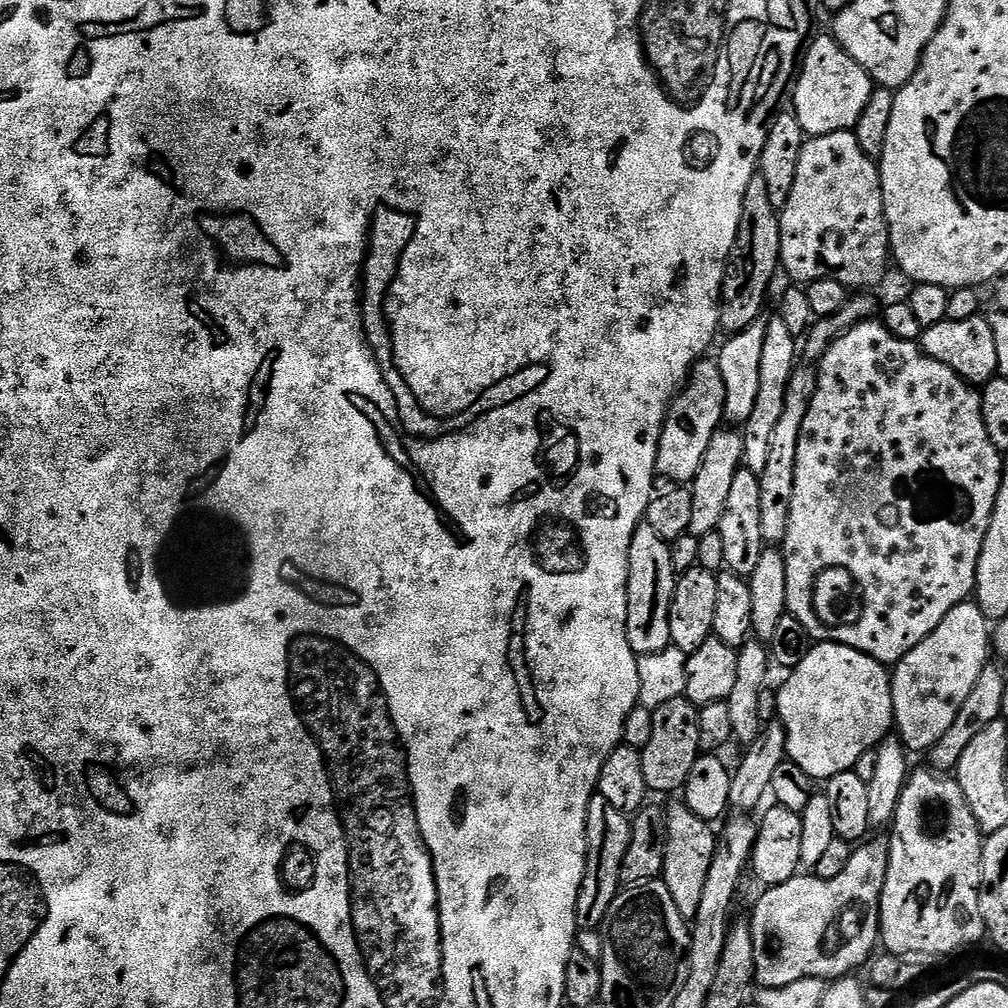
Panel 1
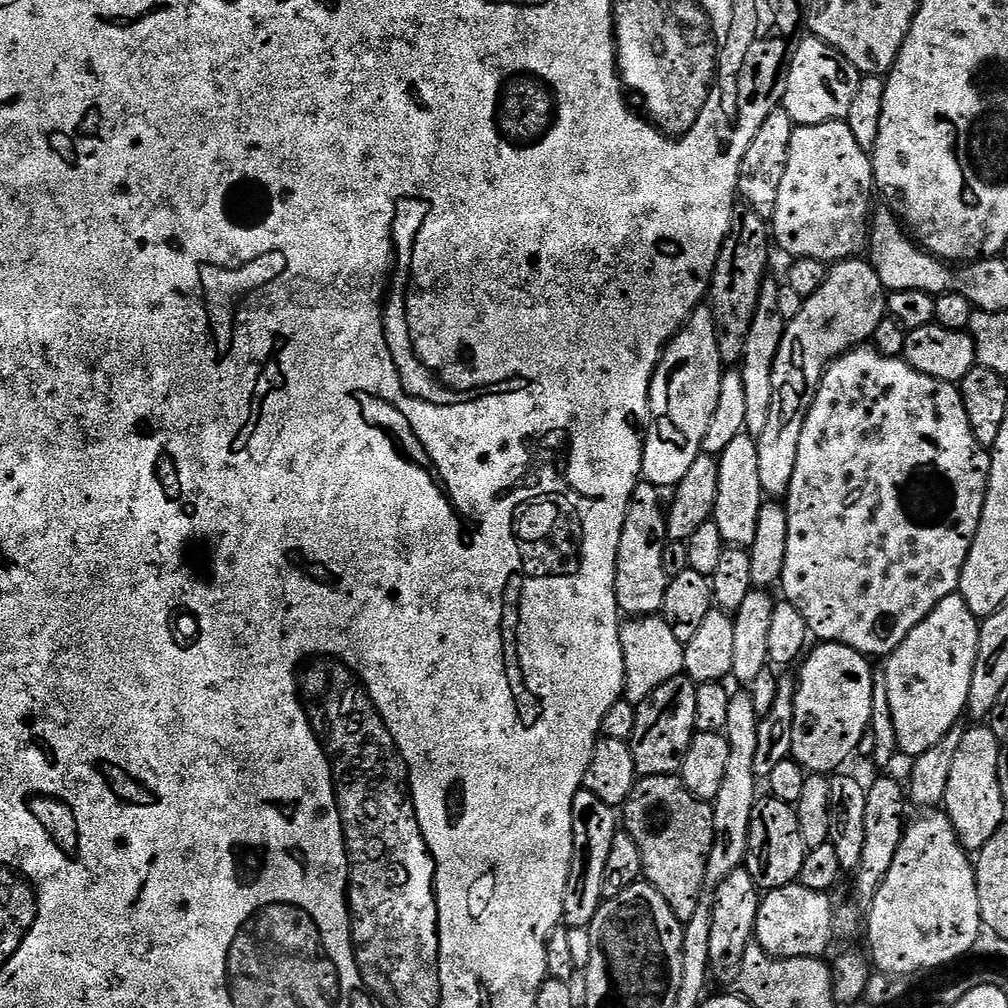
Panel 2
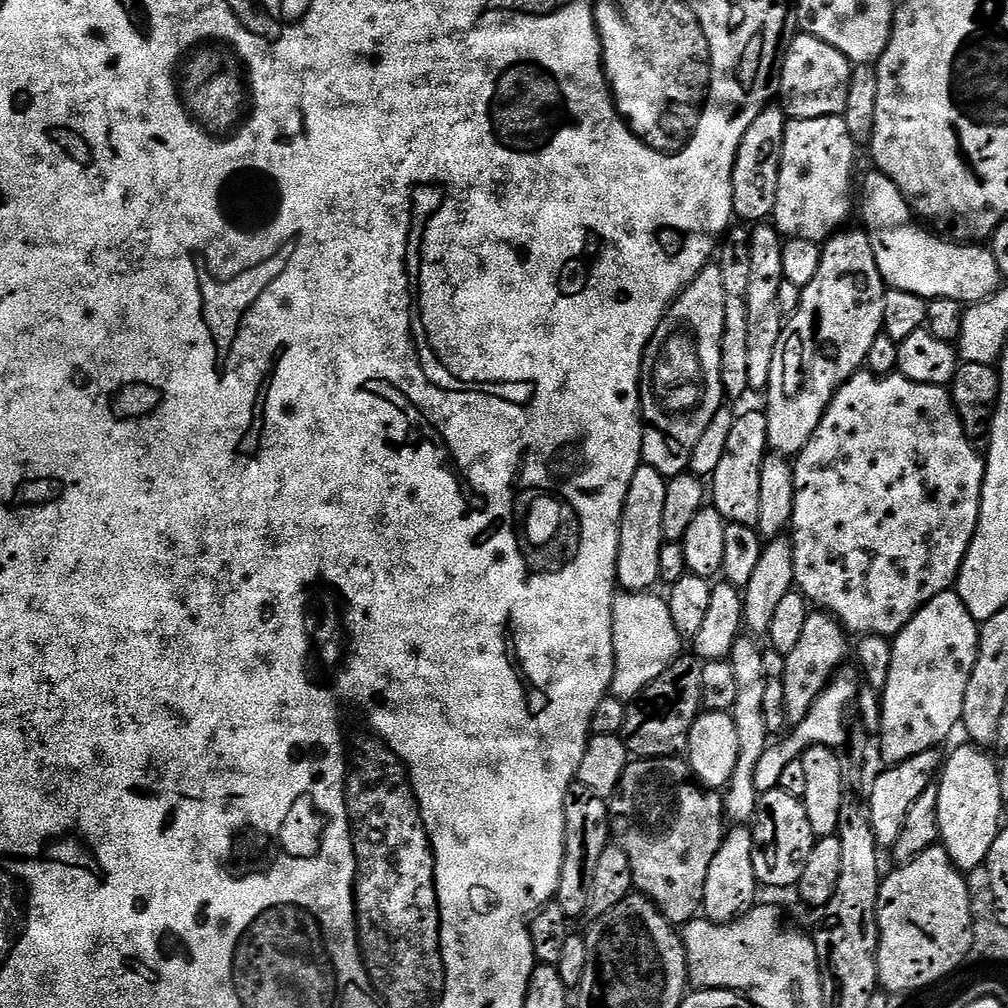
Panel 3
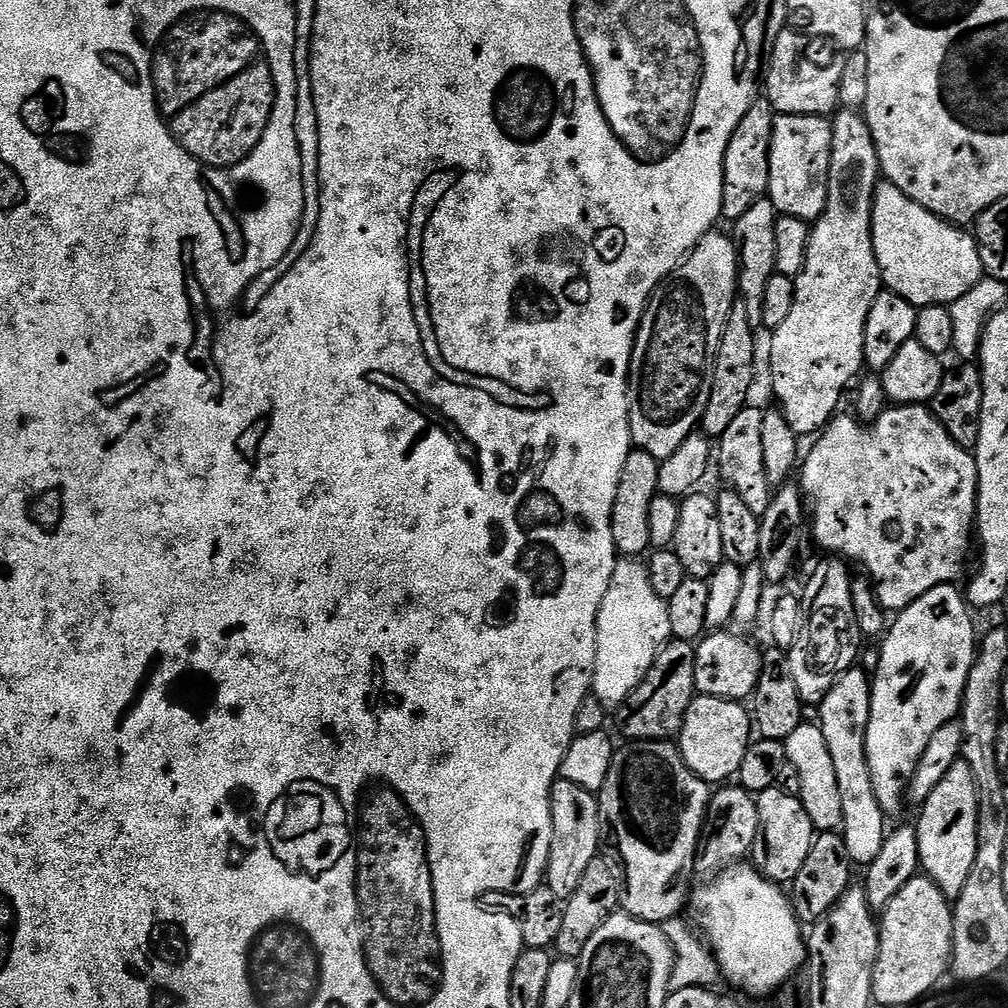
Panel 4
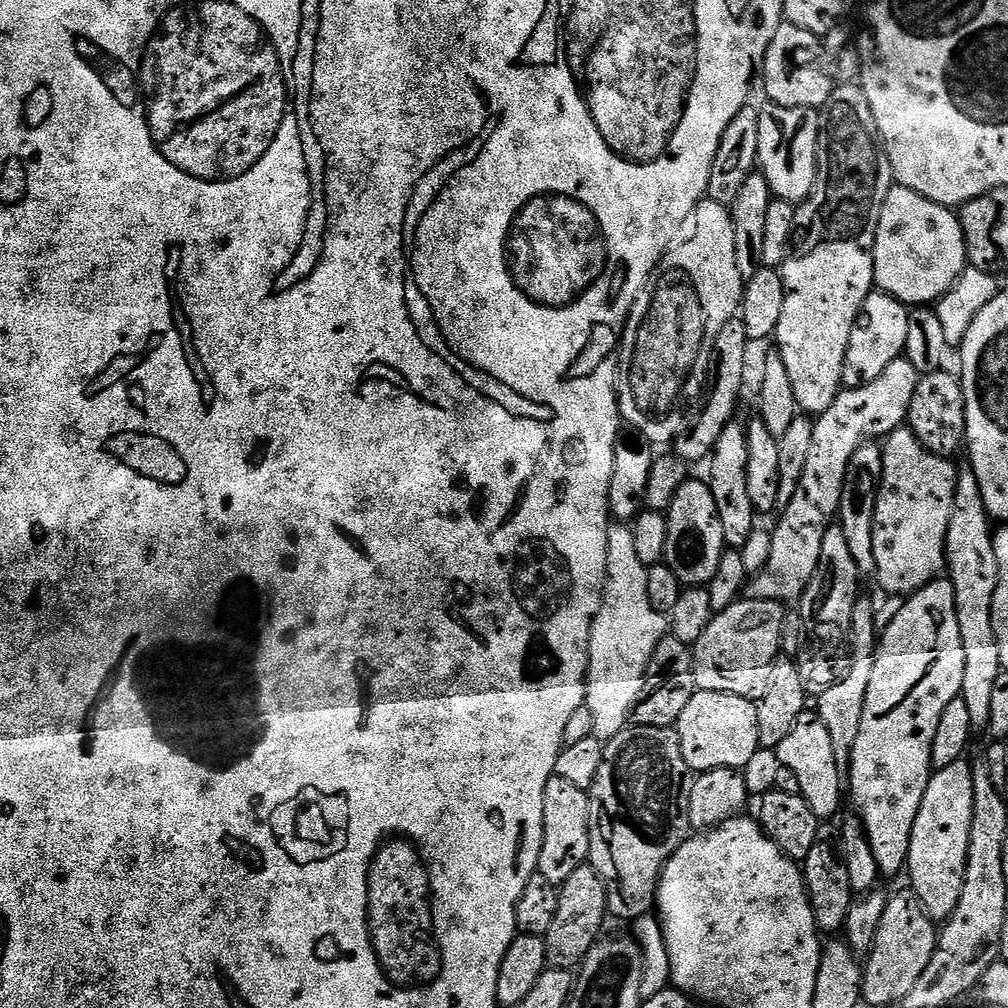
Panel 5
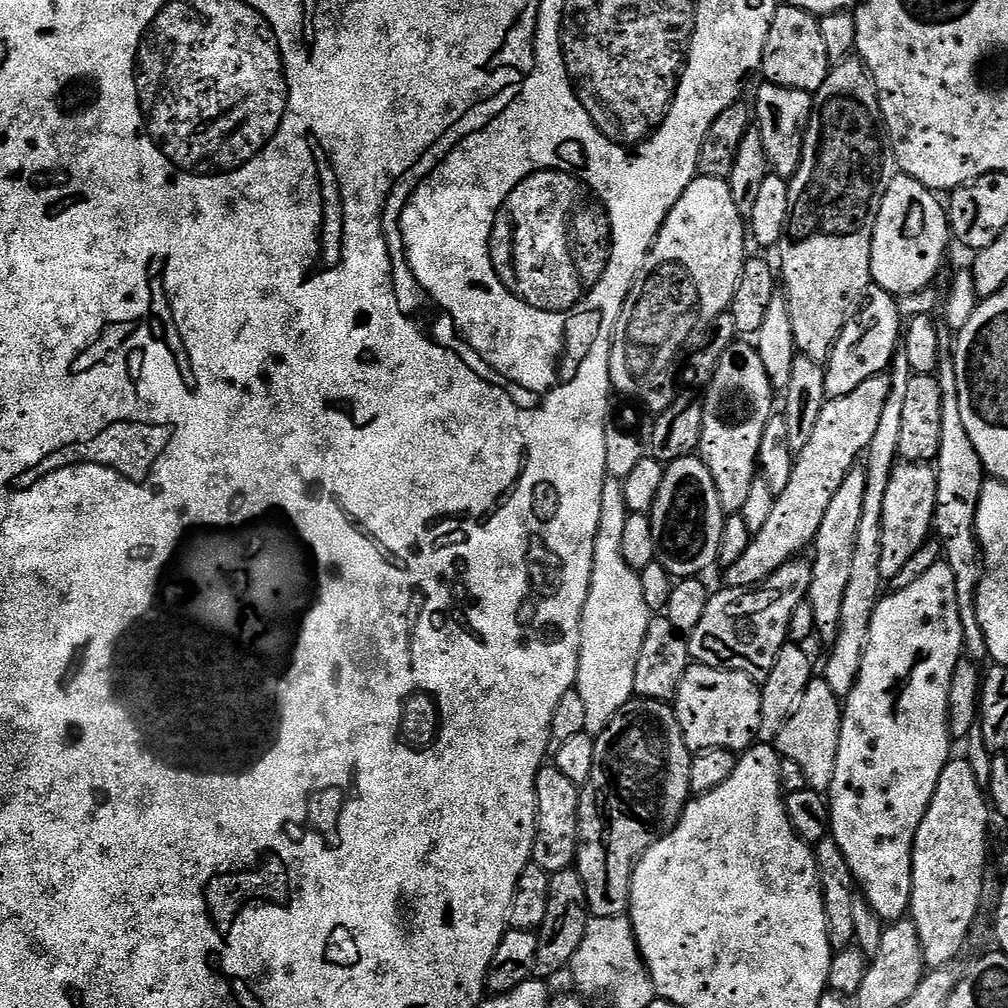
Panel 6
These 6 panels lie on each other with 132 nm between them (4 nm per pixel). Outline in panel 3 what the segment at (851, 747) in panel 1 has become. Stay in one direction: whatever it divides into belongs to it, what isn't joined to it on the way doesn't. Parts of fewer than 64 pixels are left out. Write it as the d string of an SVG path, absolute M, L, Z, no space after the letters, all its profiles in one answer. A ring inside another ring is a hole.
M841 670L836 673L828 689L814 702L810 714L806 714L806 718L802 723L795 725L791 729L792 733L789 731L783 737L785 740L781 744L776 744L776 742L769 743L767 750L762 754L762 758L758 758L758 766L756 767L757 785L779 785L782 770L786 766L790 766L790 762L799 760L808 748L822 747L829 750L840 750L840 747L843 746L848 738L848 711L853 711L858 695L857 673L848 671Z

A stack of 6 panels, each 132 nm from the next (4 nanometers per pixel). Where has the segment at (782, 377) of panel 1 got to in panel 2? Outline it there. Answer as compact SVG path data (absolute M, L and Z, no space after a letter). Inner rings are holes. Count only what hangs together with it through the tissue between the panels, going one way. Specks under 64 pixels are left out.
M765 279L760 291L760 305L758 310L754 310L754 322L746 334L744 359L738 368L742 384L746 386L746 422L744 426L751 435L757 438L766 430L766 422L770 418L770 406L774 398L774 386L772 385L774 358L778 358L778 346L782 346L786 327L786 322L782 318L782 309L778 307L780 286L779 279Z

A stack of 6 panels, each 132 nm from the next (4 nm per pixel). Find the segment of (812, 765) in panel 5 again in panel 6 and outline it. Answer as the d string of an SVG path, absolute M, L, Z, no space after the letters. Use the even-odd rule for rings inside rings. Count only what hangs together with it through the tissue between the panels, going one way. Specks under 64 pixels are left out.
M813 678L806 686L806 694L802 694L802 702L794 710L794 714L782 726L777 734L774 747L785 761L793 760L805 776L807 787L813 792L827 793L832 786L834 766L838 758L838 742L840 741L840 718L842 700L830 690L830 686L822 678Z

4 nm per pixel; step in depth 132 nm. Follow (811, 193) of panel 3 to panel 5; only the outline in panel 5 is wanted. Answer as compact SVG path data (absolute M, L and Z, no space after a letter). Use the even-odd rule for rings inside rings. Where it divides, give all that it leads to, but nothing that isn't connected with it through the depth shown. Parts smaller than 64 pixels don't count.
M771 102L765 105L760 108L758 118L758 170L766 178L775 199L802 202L816 185L820 112L814 108L787 108Z

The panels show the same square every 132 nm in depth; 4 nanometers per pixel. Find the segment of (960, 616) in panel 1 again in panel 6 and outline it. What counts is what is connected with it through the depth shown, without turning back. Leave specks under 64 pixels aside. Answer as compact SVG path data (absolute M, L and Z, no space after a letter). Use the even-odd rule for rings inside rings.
M939 562L906 589L881 595L870 622L870 638L858 678L842 704L838 758L832 786L826 793L830 836L838 842L838 850L846 854L855 887L864 891L863 899L885 922L905 919L910 912L914 838L934 798L938 778L948 765L948 751L954 747L948 730L948 695L954 666L964 655L954 572L948 563Z

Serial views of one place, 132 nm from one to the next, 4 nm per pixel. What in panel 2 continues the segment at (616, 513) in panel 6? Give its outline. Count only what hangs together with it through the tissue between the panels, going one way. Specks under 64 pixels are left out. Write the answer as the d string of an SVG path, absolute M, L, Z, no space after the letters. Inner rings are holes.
M663 615L625 619L620 626L620 641L624 655L624 696L631 704L641 704L662 682L670 682L670 678L684 672L684 644L674 638L674 630L670 630Z

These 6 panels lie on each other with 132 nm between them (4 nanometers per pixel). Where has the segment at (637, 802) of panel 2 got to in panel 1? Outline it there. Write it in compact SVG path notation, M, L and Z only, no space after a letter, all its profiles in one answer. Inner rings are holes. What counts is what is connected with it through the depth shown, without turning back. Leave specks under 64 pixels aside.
M677 802L667 809L668 841L664 847L664 875L662 877L666 890L670 890L670 898L674 898L674 906L678 906L678 914L686 921L693 921L698 914L698 905L702 902L702 894L706 887L706 874L710 874L710 862L716 853L718 832L709 821L698 818L688 805Z

